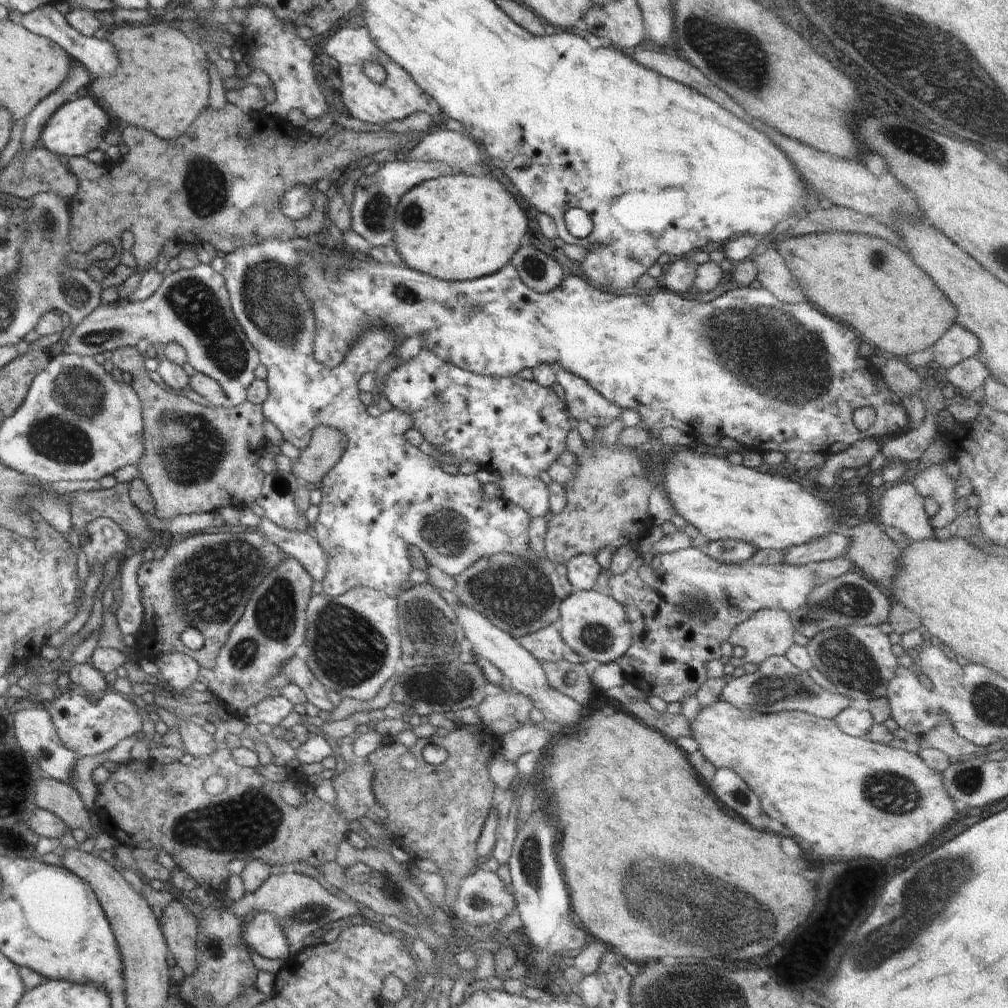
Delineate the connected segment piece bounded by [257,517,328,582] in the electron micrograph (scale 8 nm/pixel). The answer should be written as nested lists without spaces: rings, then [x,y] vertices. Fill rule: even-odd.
[[[266,517],[260,518],[257,527],[258,532],[272,544],[276,544],[285,555],[298,560],[314,582],[320,582],[324,578],[328,556],[324,554],[324,550],[311,531],[286,530]]]

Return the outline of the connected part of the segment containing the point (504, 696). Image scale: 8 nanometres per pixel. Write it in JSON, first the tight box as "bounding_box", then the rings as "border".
{"bounding_box":[475,686,534,736],"border":[[[505,686],[505,689],[496,696],[487,696],[475,706],[475,712],[495,736],[516,730],[521,723],[529,720],[530,710],[534,702],[517,690]]]}

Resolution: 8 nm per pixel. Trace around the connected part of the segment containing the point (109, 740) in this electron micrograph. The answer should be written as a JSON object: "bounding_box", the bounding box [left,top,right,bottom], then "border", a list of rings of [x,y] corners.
{"bounding_box":[46,689,145,756],"border":[[[109,689],[98,704],[92,704],[77,691],[63,692],[53,701],[47,703],[46,708],[53,715],[58,736],[62,742],[80,756],[95,756],[111,750],[124,738],[134,736],[138,730],[144,727],[145,718],[140,718],[136,712],[136,706],[132,700],[126,700],[124,696]]]}

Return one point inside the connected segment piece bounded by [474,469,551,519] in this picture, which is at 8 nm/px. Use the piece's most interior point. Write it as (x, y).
(532, 494)

